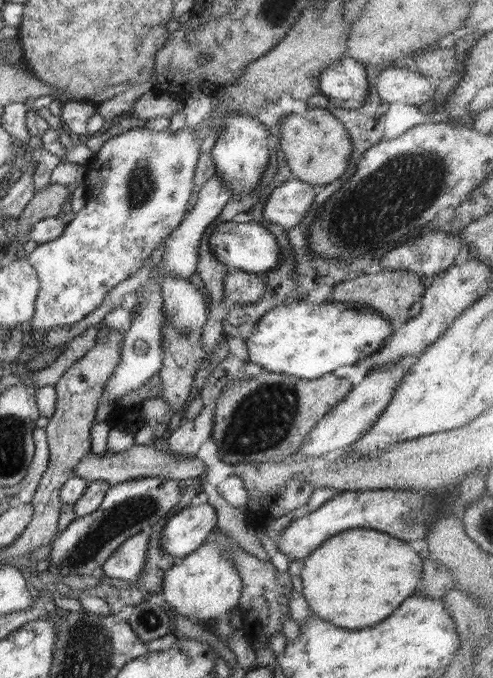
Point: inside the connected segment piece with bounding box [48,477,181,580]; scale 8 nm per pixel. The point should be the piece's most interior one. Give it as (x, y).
(82, 548)

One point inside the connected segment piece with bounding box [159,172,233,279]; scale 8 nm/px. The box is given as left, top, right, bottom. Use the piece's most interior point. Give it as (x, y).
(180, 256)

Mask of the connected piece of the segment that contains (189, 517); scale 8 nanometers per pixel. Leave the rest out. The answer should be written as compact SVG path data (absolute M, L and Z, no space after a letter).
M210 504L188 506L176 514L163 529L161 548L184 559L194 553L217 528L217 513Z

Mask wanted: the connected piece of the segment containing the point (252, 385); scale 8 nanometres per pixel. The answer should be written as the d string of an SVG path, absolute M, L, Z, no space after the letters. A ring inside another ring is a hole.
M265 372L248 382L230 382L222 388L216 401L212 438L224 462L280 462L300 450L302 442L316 423L326 416L354 385L334 373L316 380L292 377L284 373Z

